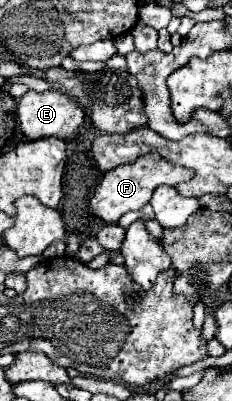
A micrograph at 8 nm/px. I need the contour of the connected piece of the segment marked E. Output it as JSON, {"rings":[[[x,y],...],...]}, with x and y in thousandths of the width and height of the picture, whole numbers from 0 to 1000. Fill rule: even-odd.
{"rings":[[[147,229],[95,239],[78,254],[78,309],[121,349],[190,339],[293,344],[362,304],[362,274],[267,229]]]}

